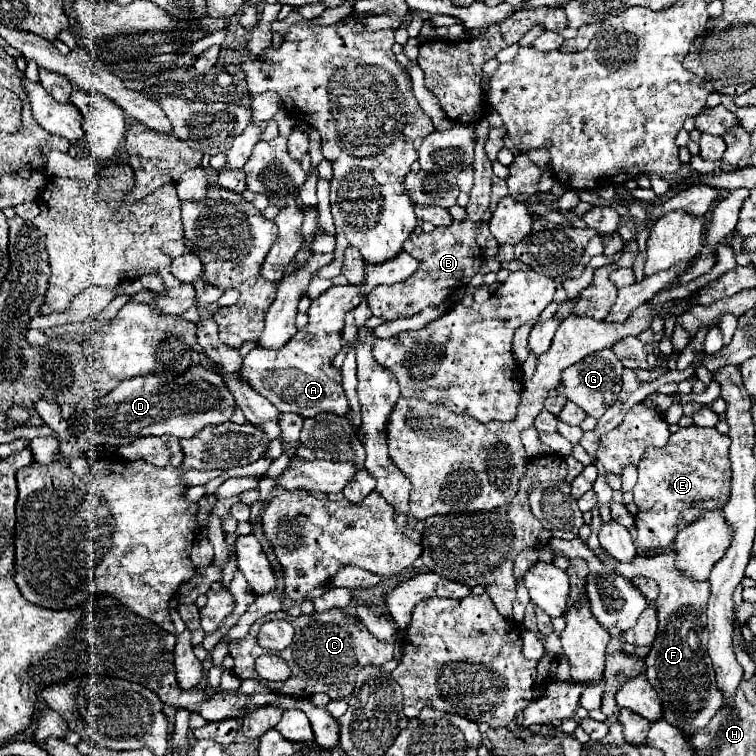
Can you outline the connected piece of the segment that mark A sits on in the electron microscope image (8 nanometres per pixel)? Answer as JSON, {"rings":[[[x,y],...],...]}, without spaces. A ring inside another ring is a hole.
{"rings":[[[331,286],[319,298],[311,302],[309,322],[303,330],[299,330],[285,346],[277,350],[269,350],[263,346],[255,346],[241,364],[241,378],[261,396],[265,396],[271,404],[275,404],[281,412],[295,412],[303,418],[313,418],[321,412],[337,414],[339,418],[351,424],[351,408],[347,396],[341,388],[341,370],[331,362],[341,350],[341,330],[343,316],[347,310],[353,310],[359,302],[359,288]]]}

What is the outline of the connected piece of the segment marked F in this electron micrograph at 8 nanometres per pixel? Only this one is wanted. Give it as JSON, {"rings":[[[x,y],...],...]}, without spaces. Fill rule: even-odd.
{"rings":[[[597,550],[595,554],[625,578],[647,578],[659,584],[659,596],[655,600],[659,630],[653,648],[645,658],[645,676],[661,698],[663,720],[683,730],[687,738],[693,738],[697,730],[709,724],[711,716],[723,704],[723,694],[717,688],[715,672],[707,656],[705,606],[709,598],[709,584],[687,580],[687,576],[675,568],[675,552],[663,552],[651,558],[637,556],[631,564],[615,564],[615,560],[611,560],[611,556],[607,556],[603,550]]]}

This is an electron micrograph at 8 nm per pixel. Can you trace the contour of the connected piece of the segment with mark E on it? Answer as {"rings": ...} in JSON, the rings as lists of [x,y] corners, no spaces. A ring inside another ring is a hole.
{"rings":[[[685,426],[679,428],[663,448],[647,448],[643,460],[637,466],[639,480],[633,488],[635,504],[639,508],[635,516],[635,534],[641,550],[659,550],[669,548],[677,536],[677,532],[691,522],[699,520],[707,512],[723,510],[723,504],[729,500],[731,490],[731,462],[729,462],[729,438],[719,434],[717,428],[701,428],[701,426]]]}

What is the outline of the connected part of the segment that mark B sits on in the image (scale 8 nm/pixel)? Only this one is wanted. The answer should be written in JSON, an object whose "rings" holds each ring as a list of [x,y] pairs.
{"rings":[[[481,146],[481,156],[477,156],[473,170],[475,170],[475,184],[473,184],[473,190],[469,192],[471,198],[465,208],[467,220],[463,220],[463,222],[453,220],[451,226],[436,227],[431,234],[421,234],[421,236],[411,234],[407,238],[407,244],[403,244],[405,252],[423,260],[423,268],[419,268],[419,272],[415,272],[415,276],[407,278],[404,282],[391,284],[391,286],[375,286],[369,292],[369,306],[373,310],[373,316],[381,316],[385,320],[409,318],[427,306],[439,304],[455,288],[467,284],[467,280],[479,272],[479,268],[483,264],[483,256],[481,256],[481,248],[475,244],[477,222],[483,220],[483,214],[489,206],[491,176],[493,176],[491,162],[487,160],[483,146]]]}

